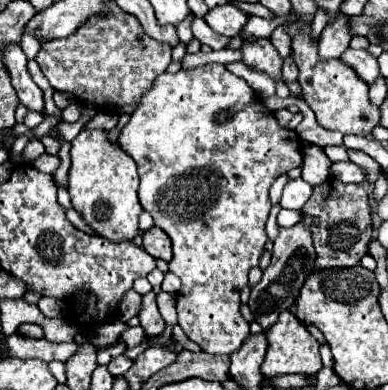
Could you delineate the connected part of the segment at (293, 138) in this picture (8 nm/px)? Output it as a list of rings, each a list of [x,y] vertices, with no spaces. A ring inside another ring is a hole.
[[[209,63],[209,65],[201,65],[197,69],[191,71],[179,71],[175,75],[163,73],[161,77],[155,79],[153,87],[145,93],[145,97],[141,99],[139,107],[131,113],[129,123],[121,129],[117,145],[129,153],[137,167],[139,167],[140,185],[138,189],[138,197],[141,207],[145,211],[149,211],[153,215],[153,221],[157,227],[161,227],[169,239],[173,241],[173,259],[169,263],[169,271],[175,273],[181,279],[181,289],[177,291],[177,313],[179,319],[177,323],[181,325],[181,329],[185,331],[185,335],[195,341],[197,345],[201,345],[201,349],[205,353],[235,353],[241,347],[241,341],[245,341],[245,337],[249,337],[249,323],[243,319],[241,315],[241,301],[239,301],[239,293],[241,289],[247,285],[247,273],[251,267],[259,265],[259,259],[265,251],[265,243],[267,243],[267,233],[265,233],[265,223],[269,217],[269,209],[271,209],[271,201],[269,201],[269,187],[273,185],[273,181],[283,173],[283,171],[291,171],[293,167],[297,167],[303,157],[301,157],[301,141],[299,135],[291,129],[283,129],[273,111],[269,113],[269,109],[265,105],[261,105],[257,101],[257,97],[253,99],[253,89],[249,89],[247,81],[229,73],[225,65],[219,63]]]

